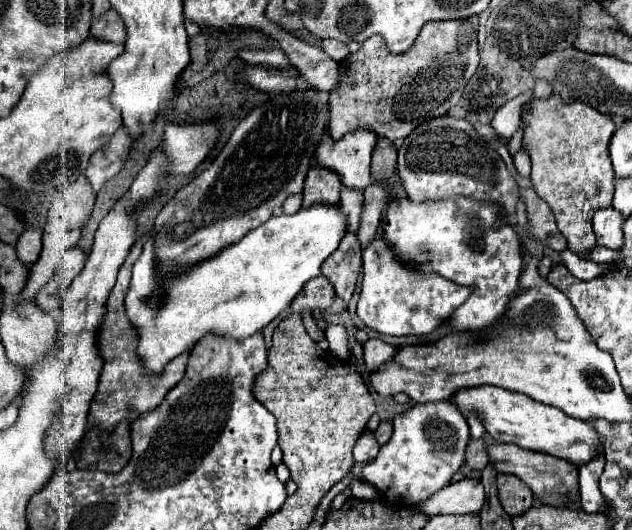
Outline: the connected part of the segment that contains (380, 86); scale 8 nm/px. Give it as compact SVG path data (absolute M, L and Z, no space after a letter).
M477 17L463 19L463 21L433 21L425 23L419 37L415 39L413 47L401 55L393 55L381 37L375 35L361 43L357 53L345 57L345 65L339 67L339 89L329 93L329 107L331 107L331 121L329 121L329 135L333 141L341 139L345 133L361 127L369 127L381 137L389 141L405 139L417 125L423 121L447 115L447 111L459 103L465 85L473 77L479 67L477 55Z

